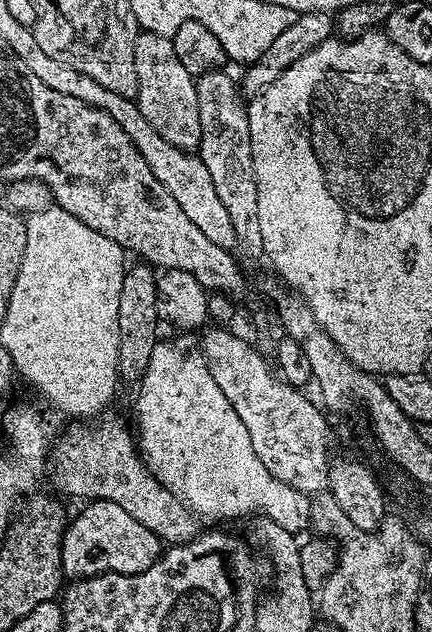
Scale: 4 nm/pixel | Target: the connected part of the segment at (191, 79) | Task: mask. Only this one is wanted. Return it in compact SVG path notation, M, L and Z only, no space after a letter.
M138 33L135 44L135 68L139 76L139 88L135 99L139 112L175 148L196 151L201 145L201 129L199 128L199 96L195 75L187 72L175 56L172 37L164 34Z

